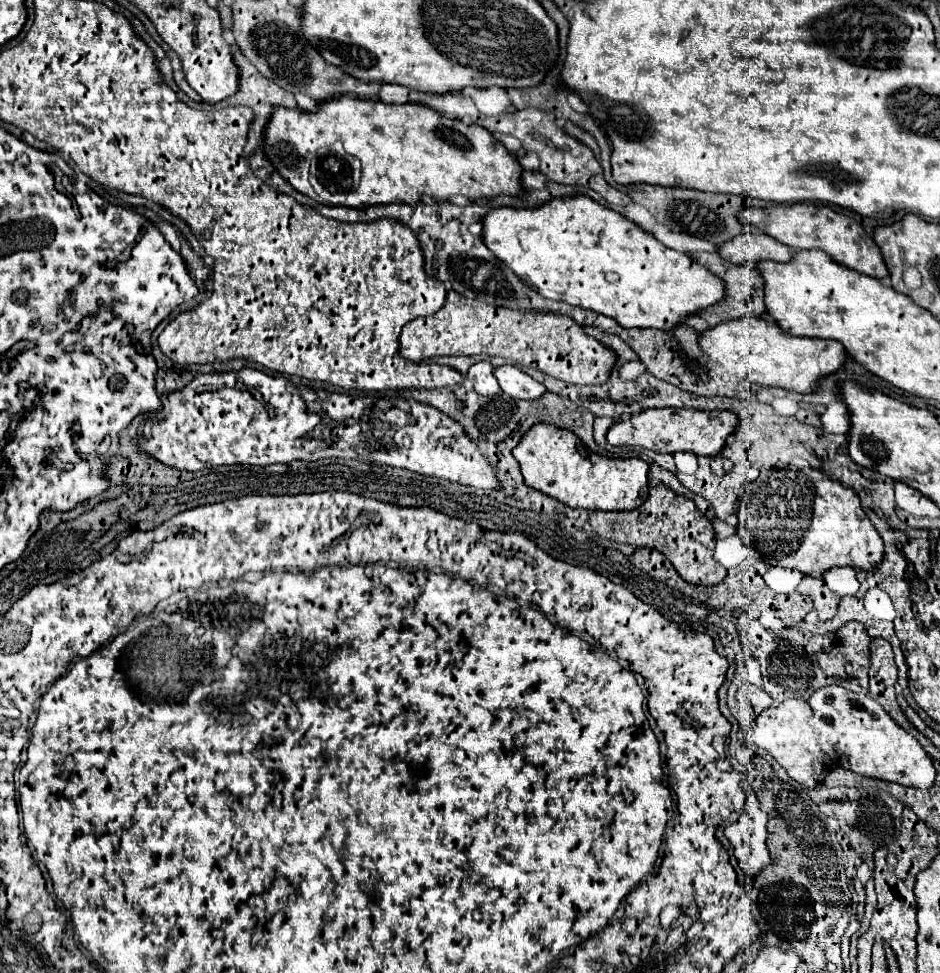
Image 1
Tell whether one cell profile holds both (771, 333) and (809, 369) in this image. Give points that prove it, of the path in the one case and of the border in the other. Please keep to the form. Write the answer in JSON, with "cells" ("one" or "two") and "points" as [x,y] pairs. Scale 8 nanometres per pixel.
{"cells":"one","points":[[809,362]]}

